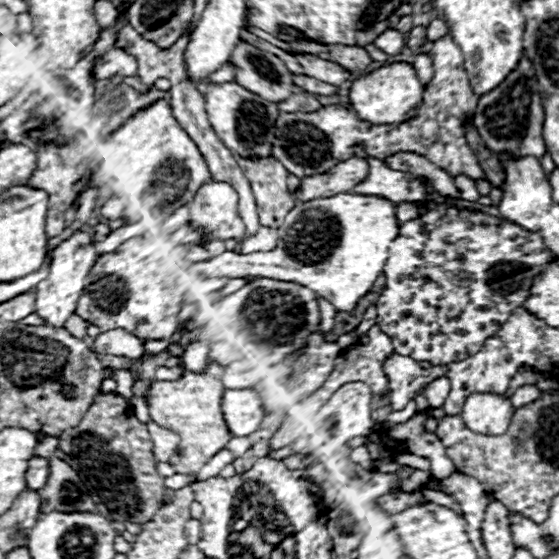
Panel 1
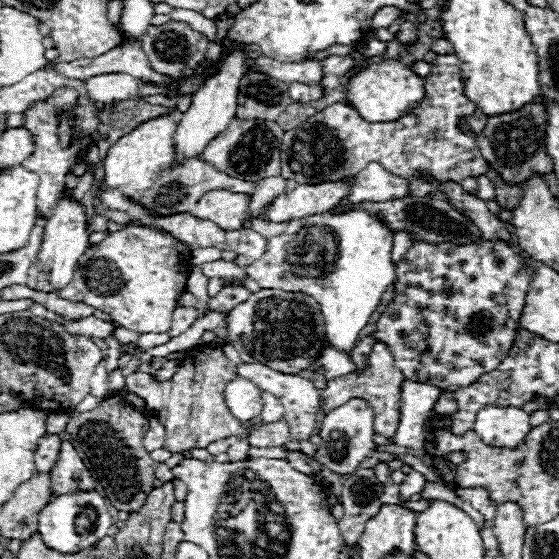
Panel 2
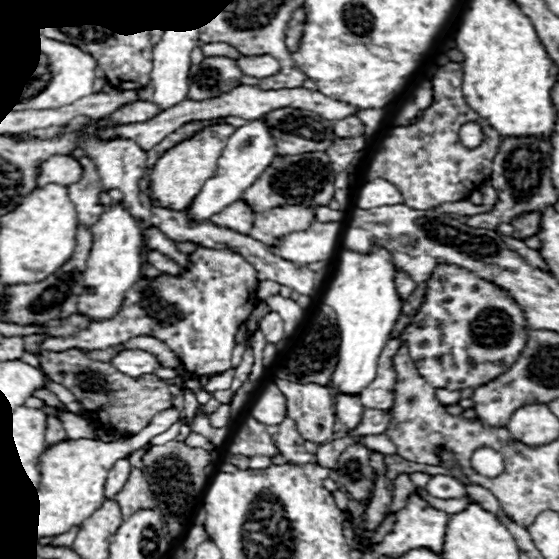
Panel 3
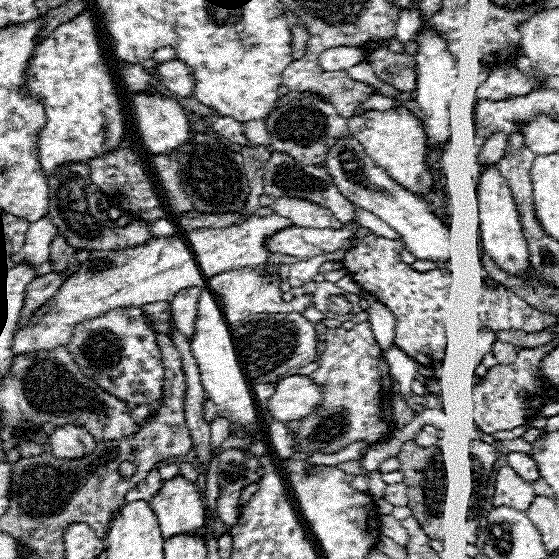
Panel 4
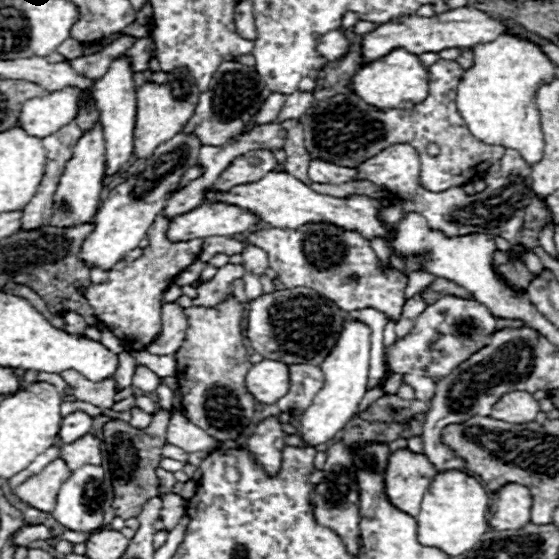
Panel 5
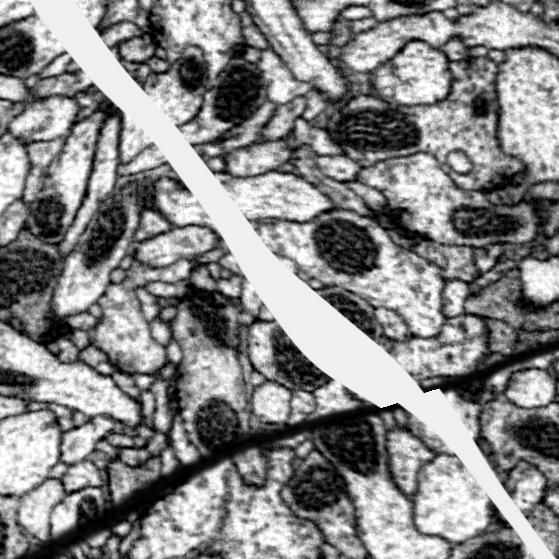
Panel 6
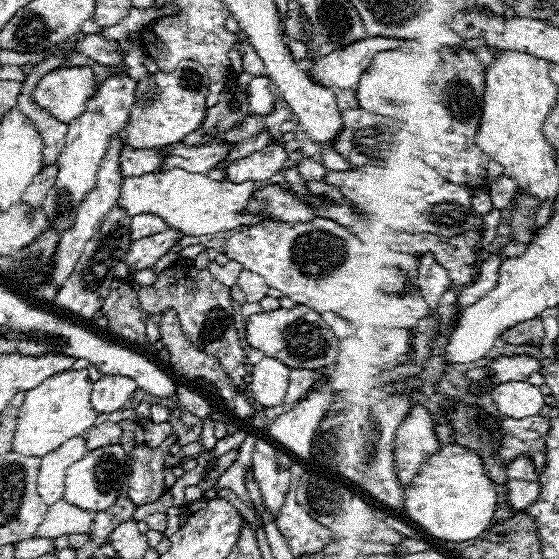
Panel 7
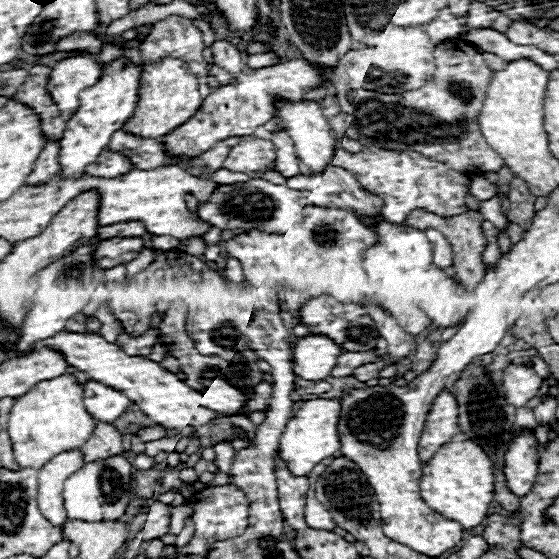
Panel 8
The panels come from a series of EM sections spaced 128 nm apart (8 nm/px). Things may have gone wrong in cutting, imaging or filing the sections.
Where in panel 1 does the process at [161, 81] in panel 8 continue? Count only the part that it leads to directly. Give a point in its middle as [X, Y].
[150, 166]

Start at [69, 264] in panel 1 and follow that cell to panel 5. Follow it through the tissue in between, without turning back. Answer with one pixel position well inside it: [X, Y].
[76, 203]

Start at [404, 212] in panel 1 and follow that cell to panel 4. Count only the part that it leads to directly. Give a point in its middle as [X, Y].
[183, 306]

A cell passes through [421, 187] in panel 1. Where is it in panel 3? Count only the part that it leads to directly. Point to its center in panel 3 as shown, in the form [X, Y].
[379, 193]

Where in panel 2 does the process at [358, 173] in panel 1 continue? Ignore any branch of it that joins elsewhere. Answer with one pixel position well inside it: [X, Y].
[305, 201]

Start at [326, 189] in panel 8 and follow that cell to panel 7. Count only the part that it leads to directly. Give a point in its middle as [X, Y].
[270, 199]

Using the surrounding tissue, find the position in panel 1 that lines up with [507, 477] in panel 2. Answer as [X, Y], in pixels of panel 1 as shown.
[497, 466]

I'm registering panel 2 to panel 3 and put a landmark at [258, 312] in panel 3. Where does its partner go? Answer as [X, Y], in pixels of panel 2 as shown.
[199, 277]

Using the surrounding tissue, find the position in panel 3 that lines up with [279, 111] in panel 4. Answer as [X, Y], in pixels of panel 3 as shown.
[313, 112]

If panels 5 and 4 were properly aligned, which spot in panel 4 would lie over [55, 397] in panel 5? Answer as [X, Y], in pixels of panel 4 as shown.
[531, 428]

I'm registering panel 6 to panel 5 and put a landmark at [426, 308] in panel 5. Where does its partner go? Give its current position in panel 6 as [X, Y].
[454, 313]

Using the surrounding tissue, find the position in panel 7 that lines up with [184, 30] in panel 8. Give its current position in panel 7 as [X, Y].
[201, 39]

